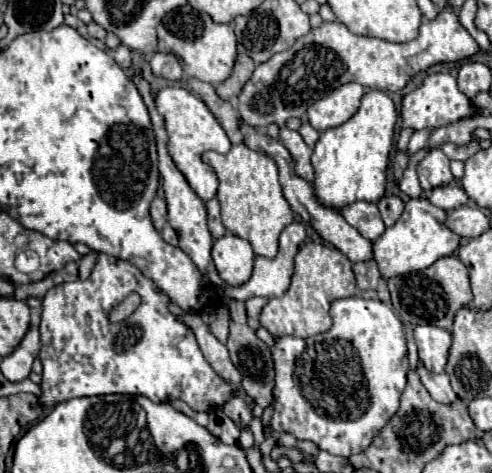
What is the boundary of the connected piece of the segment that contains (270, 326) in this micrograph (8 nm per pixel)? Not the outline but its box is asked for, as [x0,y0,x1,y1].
[260,242,356,338]

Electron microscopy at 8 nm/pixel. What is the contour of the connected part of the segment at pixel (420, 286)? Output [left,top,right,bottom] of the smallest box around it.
[388,256,472,330]

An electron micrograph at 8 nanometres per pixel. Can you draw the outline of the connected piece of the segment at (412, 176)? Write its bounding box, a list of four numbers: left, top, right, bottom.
[400,150,426,198]

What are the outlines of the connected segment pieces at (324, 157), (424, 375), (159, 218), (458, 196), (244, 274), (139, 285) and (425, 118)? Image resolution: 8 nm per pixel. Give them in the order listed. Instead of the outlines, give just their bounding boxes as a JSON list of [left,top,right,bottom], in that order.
[[312,90,398,210],[416,362,456,404],[150,198,166,232],[430,184,468,210],[212,234,254,286],[40,254,236,412],[400,72,476,130]]

